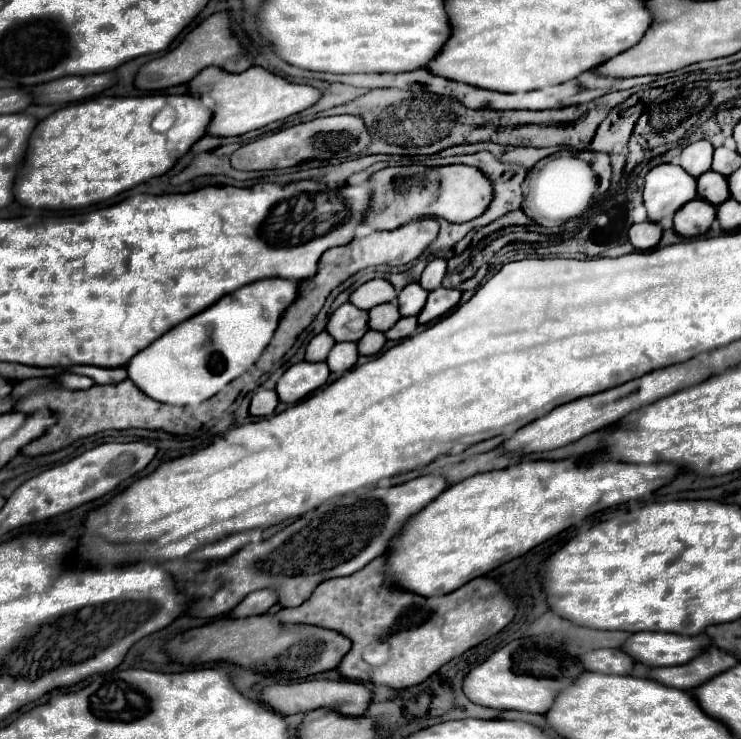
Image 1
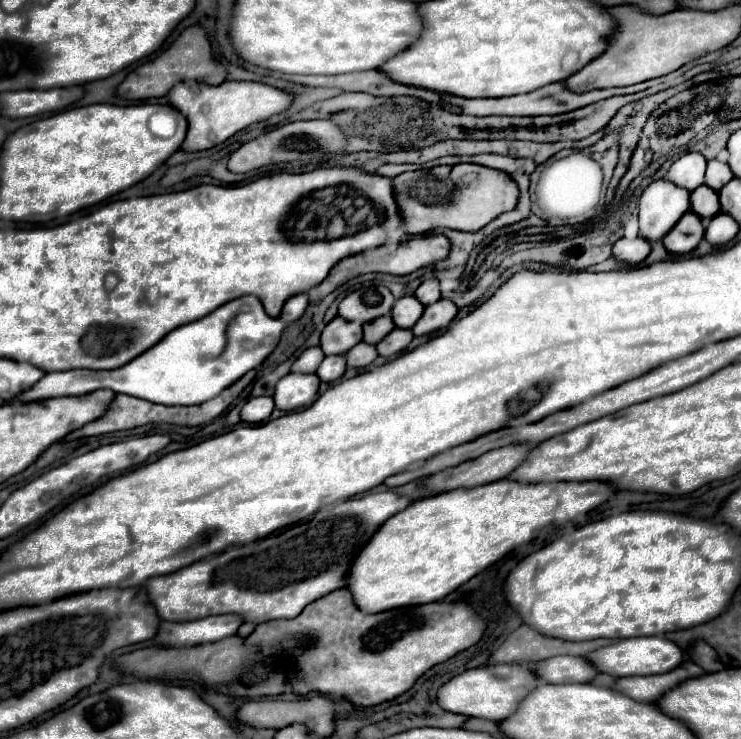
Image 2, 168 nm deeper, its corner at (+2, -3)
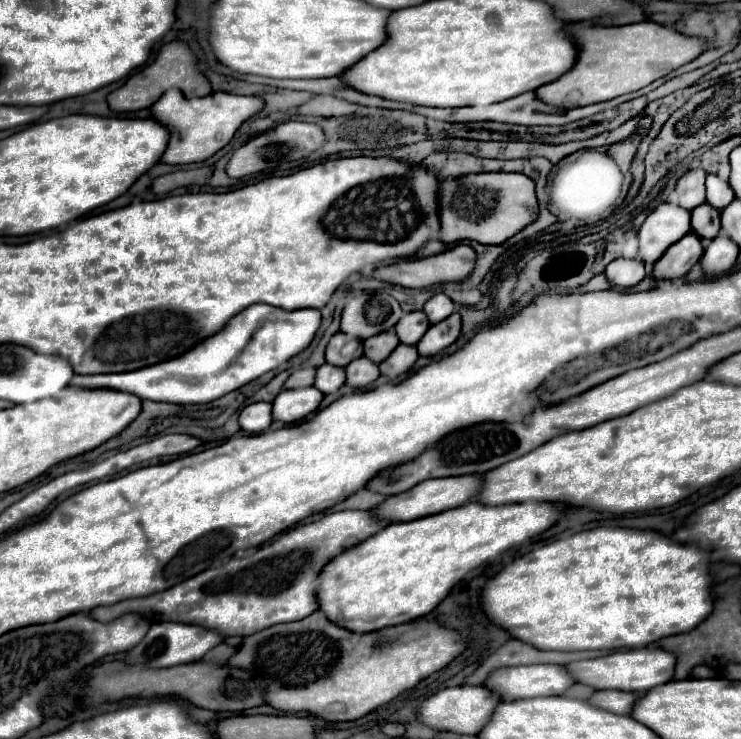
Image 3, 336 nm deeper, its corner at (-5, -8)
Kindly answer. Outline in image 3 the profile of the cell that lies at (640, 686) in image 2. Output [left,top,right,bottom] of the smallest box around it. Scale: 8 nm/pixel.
[588,689,642,715]

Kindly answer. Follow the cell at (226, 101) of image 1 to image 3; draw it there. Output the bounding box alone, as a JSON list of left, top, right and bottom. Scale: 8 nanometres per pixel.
[152,89,264,165]

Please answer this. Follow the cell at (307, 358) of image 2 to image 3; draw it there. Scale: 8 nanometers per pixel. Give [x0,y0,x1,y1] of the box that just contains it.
[284,367,316,389]

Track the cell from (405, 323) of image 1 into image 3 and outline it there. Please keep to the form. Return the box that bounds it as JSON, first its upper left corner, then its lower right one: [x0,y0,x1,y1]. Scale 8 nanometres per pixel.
[380,343,418,379]

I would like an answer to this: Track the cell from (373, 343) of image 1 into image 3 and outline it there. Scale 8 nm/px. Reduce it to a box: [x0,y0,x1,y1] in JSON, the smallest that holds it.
[346,355,380,387]

